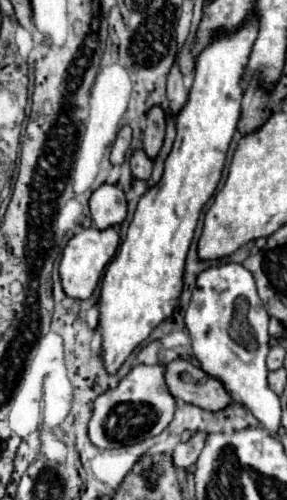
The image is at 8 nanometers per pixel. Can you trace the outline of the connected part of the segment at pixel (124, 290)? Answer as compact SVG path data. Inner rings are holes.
M256 17L236 33L222 33L196 59L194 85L186 107L176 117L176 141L166 159L158 185L140 199L116 257L106 269L100 287L100 331L104 369L114 375L128 355L180 303L184 267L202 207L212 197L236 131L242 103L242 73L256 41Z

